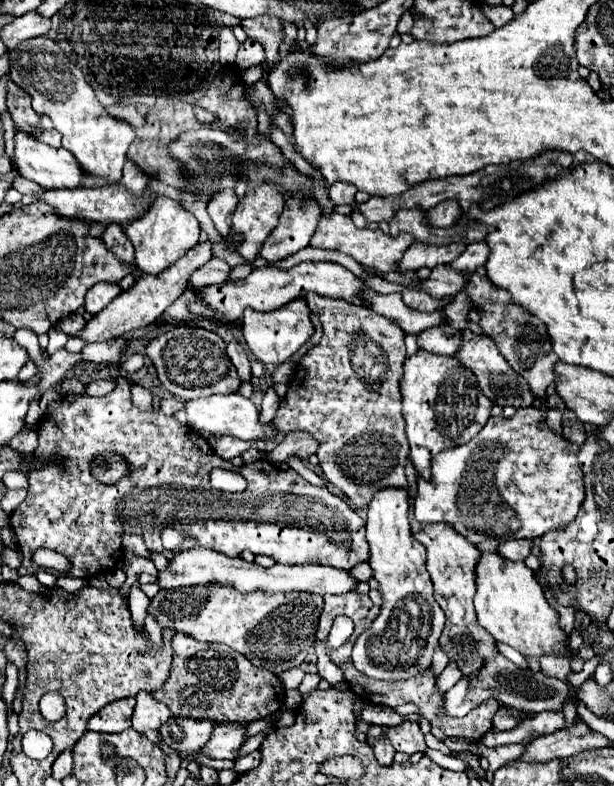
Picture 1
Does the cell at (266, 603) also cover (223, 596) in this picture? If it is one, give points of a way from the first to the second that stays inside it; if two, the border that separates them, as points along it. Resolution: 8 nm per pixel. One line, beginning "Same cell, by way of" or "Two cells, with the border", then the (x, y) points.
Same cell, by way of (237, 604)

